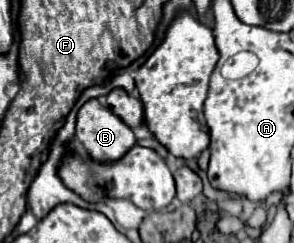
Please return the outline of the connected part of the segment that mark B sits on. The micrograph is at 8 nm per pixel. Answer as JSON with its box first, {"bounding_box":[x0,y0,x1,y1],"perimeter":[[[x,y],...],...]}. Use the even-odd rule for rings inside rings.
{"bounding_box":[75,100,133,160],"perimeter":[[[99,100],[85,102],[77,112],[75,138],[93,160],[119,160],[133,144],[133,130]]]}

